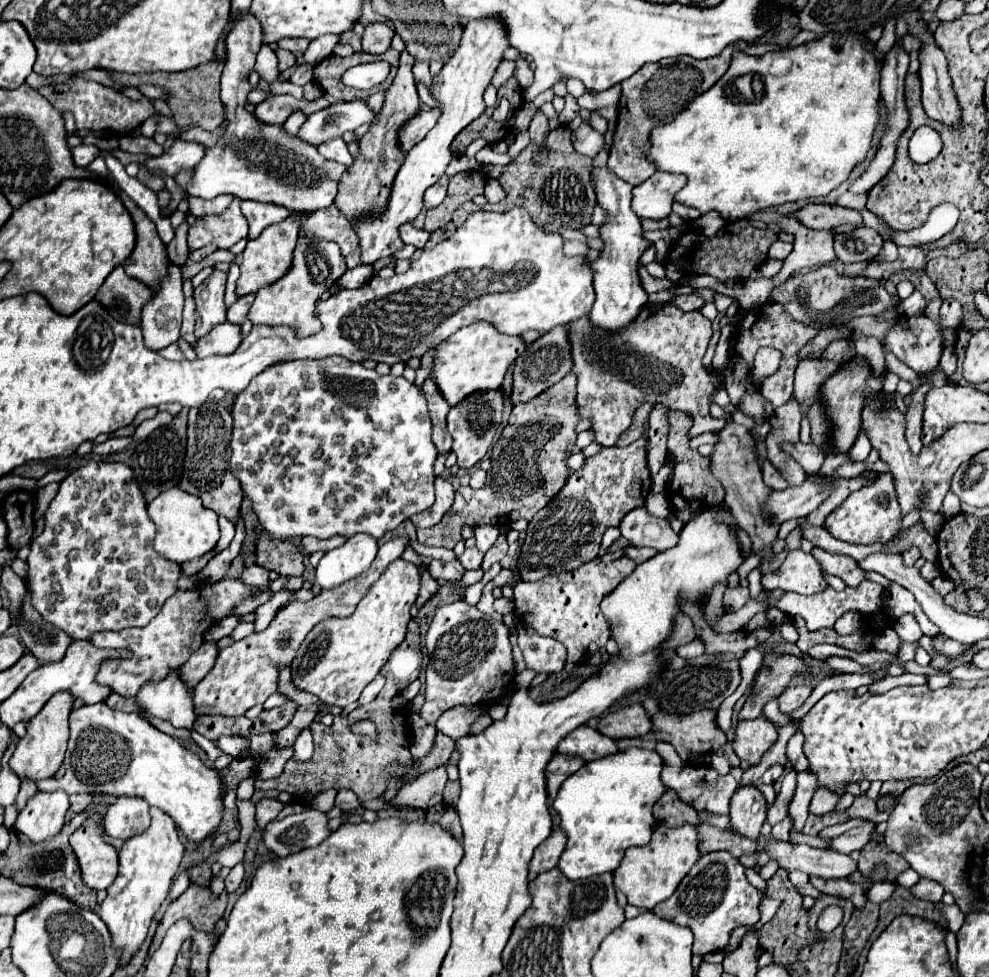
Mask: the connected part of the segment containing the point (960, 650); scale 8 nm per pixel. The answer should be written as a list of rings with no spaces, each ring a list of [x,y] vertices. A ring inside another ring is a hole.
[[[936,638],[932,640],[932,648],[938,654],[946,656],[946,658],[956,658],[956,656],[960,656],[960,654],[964,654],[968,650],[968,646],[964,646],[960,642],[954,642],[954,640],[936,640]]]

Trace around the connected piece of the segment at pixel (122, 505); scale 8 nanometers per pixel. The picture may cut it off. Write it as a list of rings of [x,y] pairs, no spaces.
[[[92,460],[90,464],[74,470],[68,478],[64,478],[60,482],[60,490],[44,514],[44,530],[38,538],[32,540],[32,550],[28,556],[28,566],[30,566],[28,582],[32,586],[32,604],[44,618],[48,618],[48,622],[52,622],[56,628],[64,630],[66,634],[70,634],[74,640],[90,640],[92,634],[102,632],[102,630],[116,632],[116,630],[130,628],[130,626],[146,626],[160,612],[164,602],[176,592],[176,582],[180,578],[180,566],[176,562],[168,562],[168,560],[160,558],[154,552],[154,548],[152,548],[152,538],[156,534],[154,528],[156,526],[148,518],[148,512],[146,512],[146,502],[144,502],[144,498],[140,498],[140,490],[136,490],[136,482],[132,482],[132,470],[128,470],[128,466],[118,464],[118,462],[104,464],[104,462]]]

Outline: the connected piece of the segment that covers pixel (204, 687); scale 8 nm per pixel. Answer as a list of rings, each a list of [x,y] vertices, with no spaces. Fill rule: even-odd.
[[[396,536],[390,542],[382,544],[378,548],[378,554],[372,562],[372,566],[356,576],[350,582],[344,582],[342,586],[322,590],[318,596],[314,596],[308,602],[292,602],[286,608],[282,608],[274,622],[260,634],[250,634],[248,638],[234,642],[232,646],[218,652],[214,668],[208,672],[208,676],[202,678],[202,682],[194,688],[194,712],[196,714],[220,714],[220,716],[244,716],[246,710],[250,710],[256,704],[264,704],[264,700],[276,692],[278,686],[278,664],[290,666],[292,658],[296,656],[296,650],[300,648],[306,634],[322,620],[326,618],[346,618],[352,614],[358,606],[358,602],[364,598],[368,588],[380,578],[380,574],[388,568],[390,562],[398,560],[406,546],[410,544],[408,536]]]

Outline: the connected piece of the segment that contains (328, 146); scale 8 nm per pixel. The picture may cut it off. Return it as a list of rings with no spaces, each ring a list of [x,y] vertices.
[[[332,138],[332,140],[328,140],[328,142],[322,142],[322,144],[318,146],[318,150],[320,150],[320,154],[322,154],[324,158],[330,158],[330,160],[340,162],[340,164],[344,164],[344,166],[350,166],[350,164],[352,164],[352,156],[350,156],[348,146],[346,146],[346,142],[344,142],[342,138]]]

